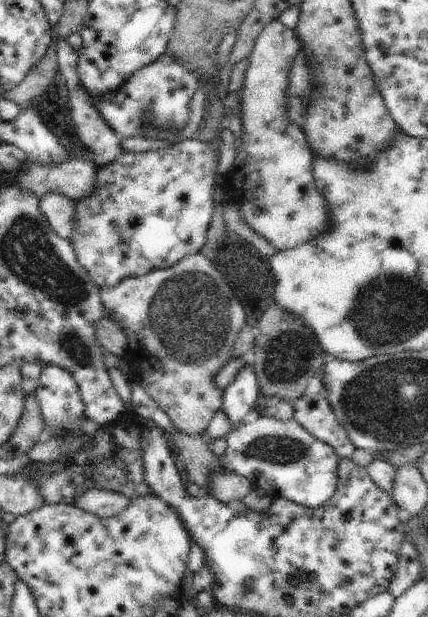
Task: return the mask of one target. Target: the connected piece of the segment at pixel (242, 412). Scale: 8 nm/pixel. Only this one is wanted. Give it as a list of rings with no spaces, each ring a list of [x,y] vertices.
[[[253,351],[243,355],[247,365],[236,376],[236,379],[223,392],[221,409],[228,416],[232,427],[242,425],[253,416],[253,405],[259,393],[259,383],[252,361]]]

